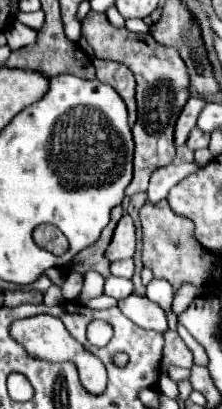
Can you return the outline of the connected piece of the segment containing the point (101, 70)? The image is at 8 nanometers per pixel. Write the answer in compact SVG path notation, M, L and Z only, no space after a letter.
M92 59L92 63L96 67L96 77L102 83L112 85L118 91L118 95L124 99L124 103L128 107L128 113L130 113L130 123L134 125L134 121L136 121L136 99L134 99L136 81L134 81L132 71L126 65L116 63L116 61Z

